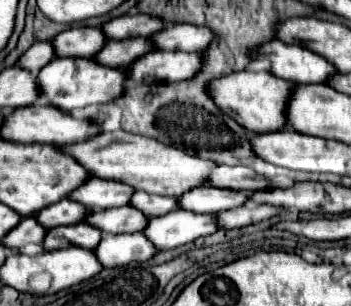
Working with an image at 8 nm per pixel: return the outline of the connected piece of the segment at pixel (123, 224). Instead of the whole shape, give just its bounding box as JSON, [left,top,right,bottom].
[85,206,147,234]

